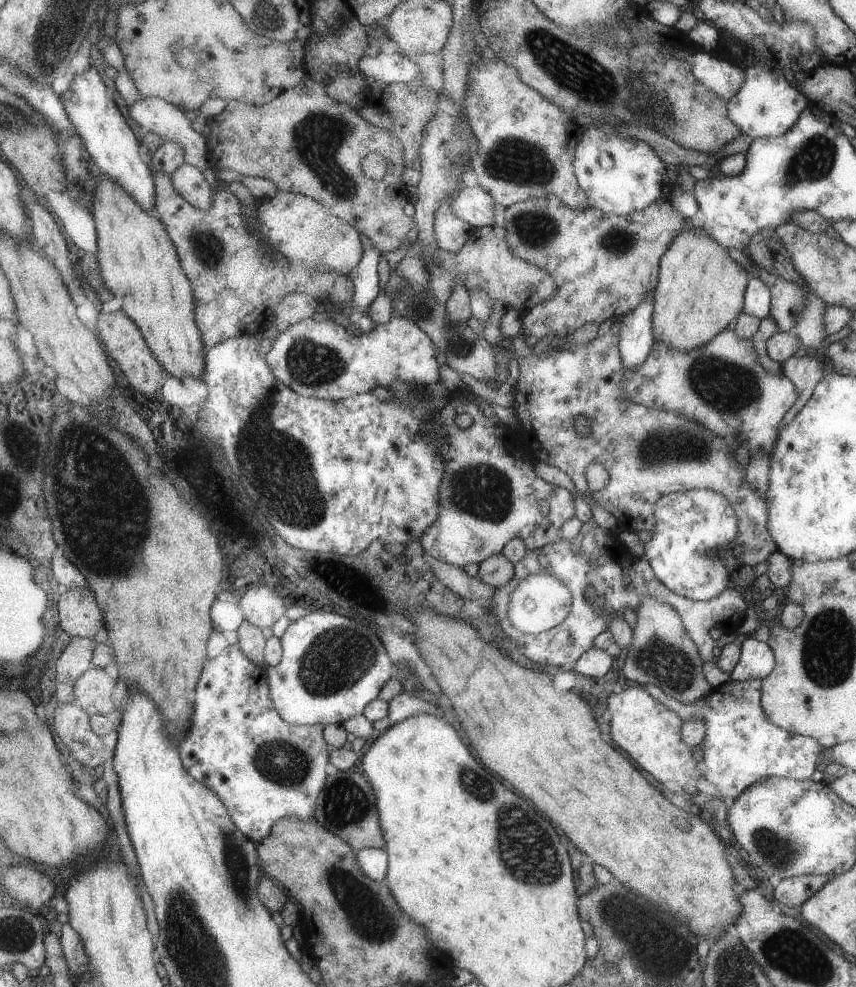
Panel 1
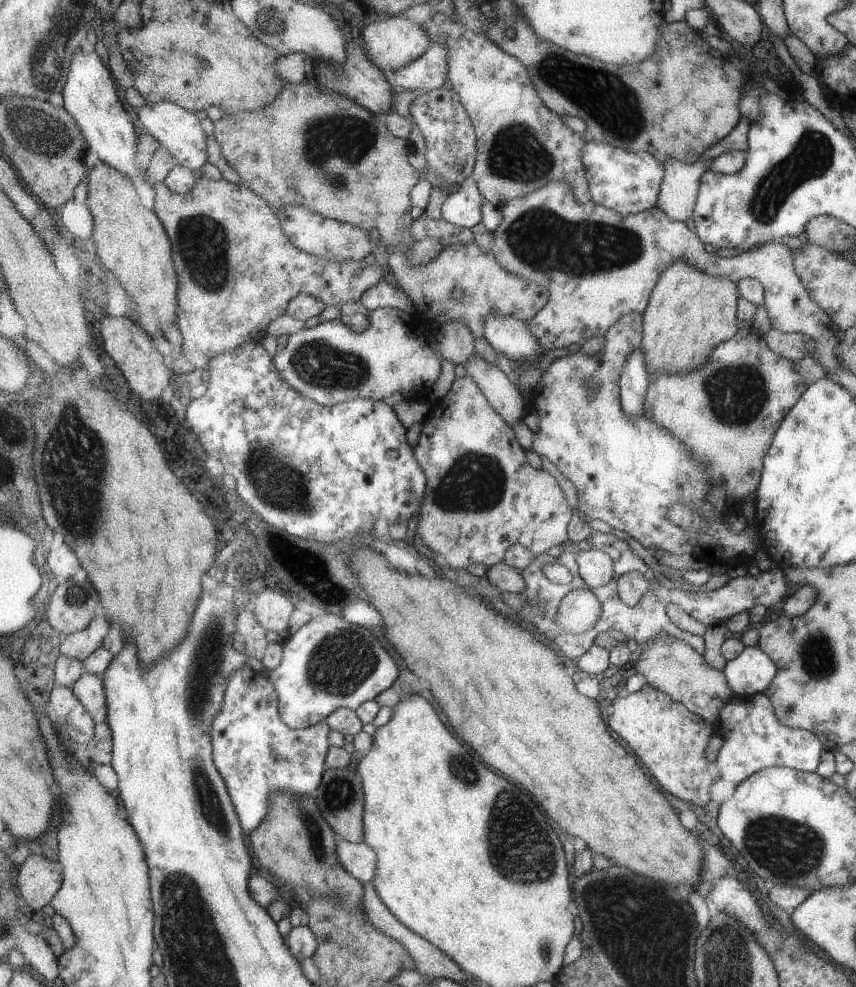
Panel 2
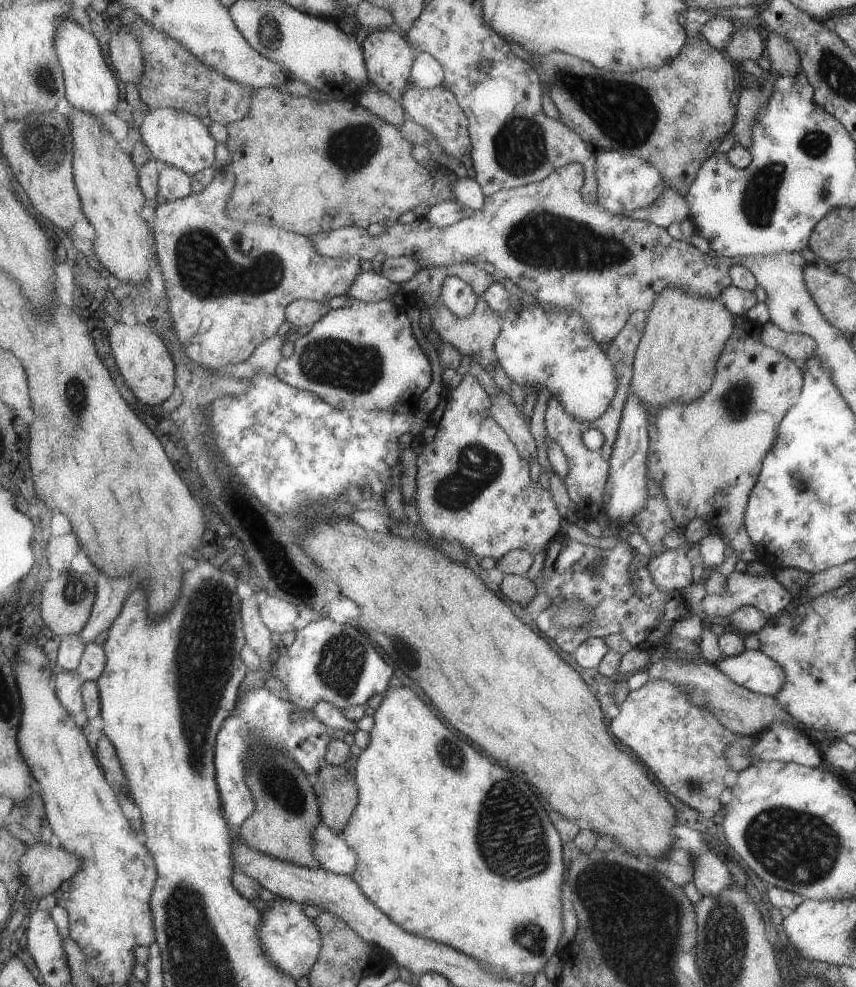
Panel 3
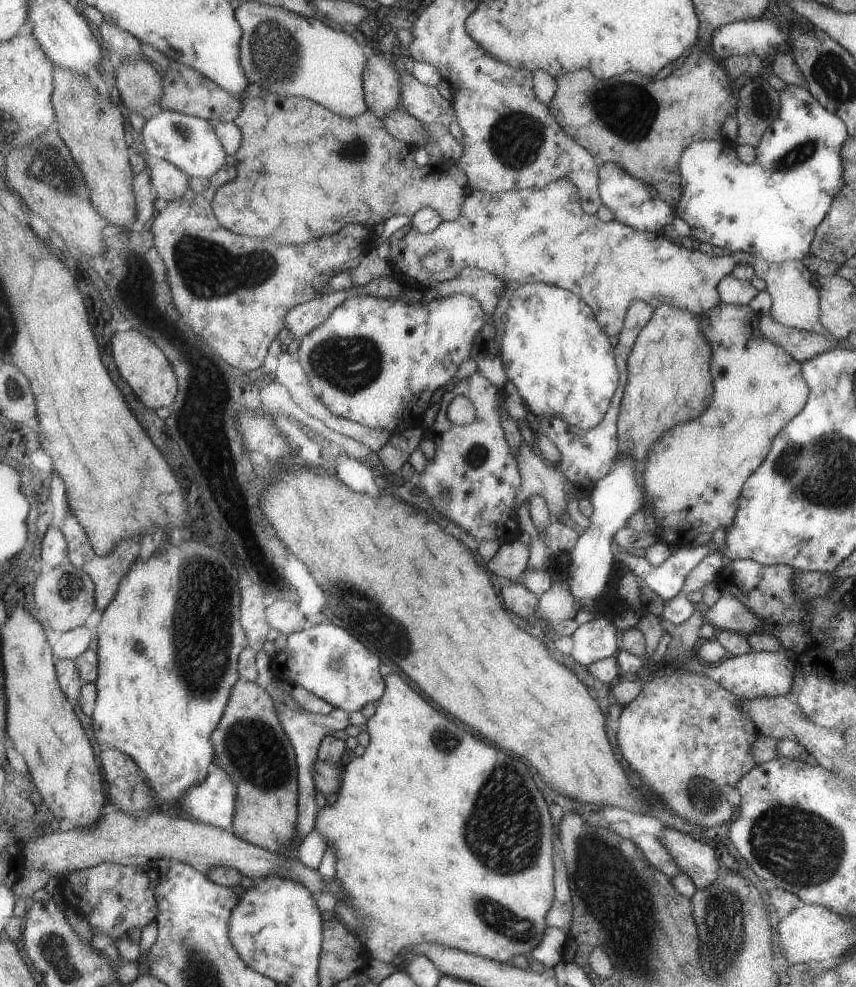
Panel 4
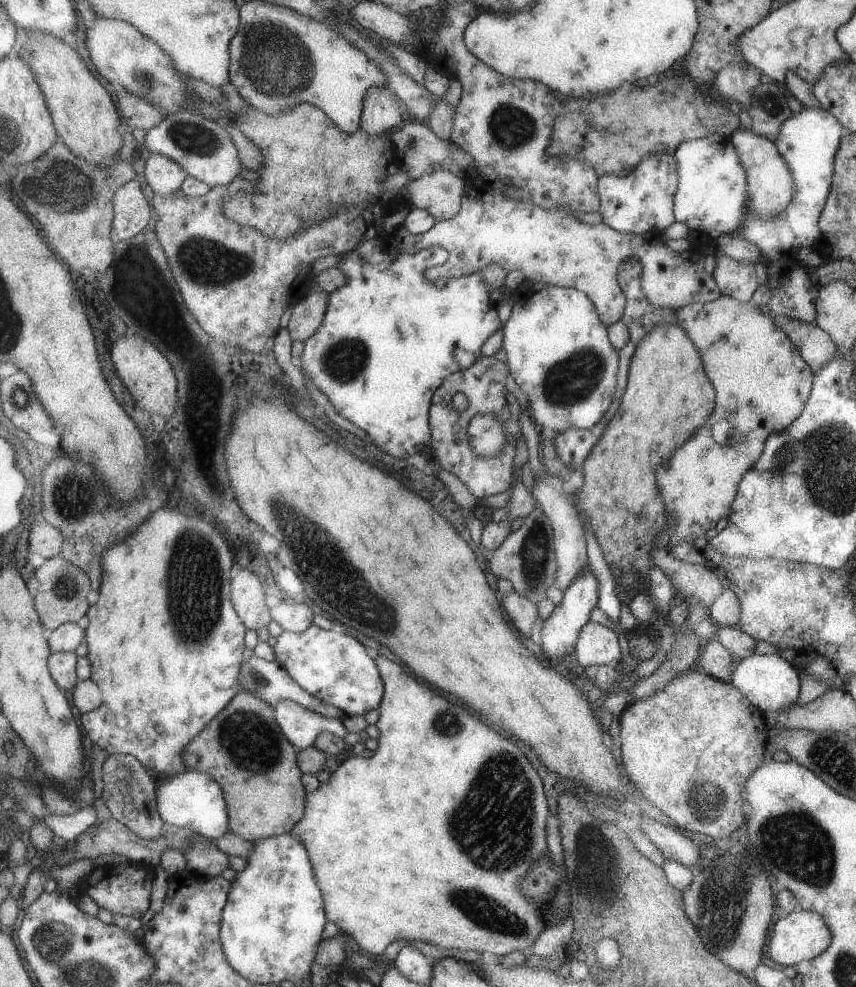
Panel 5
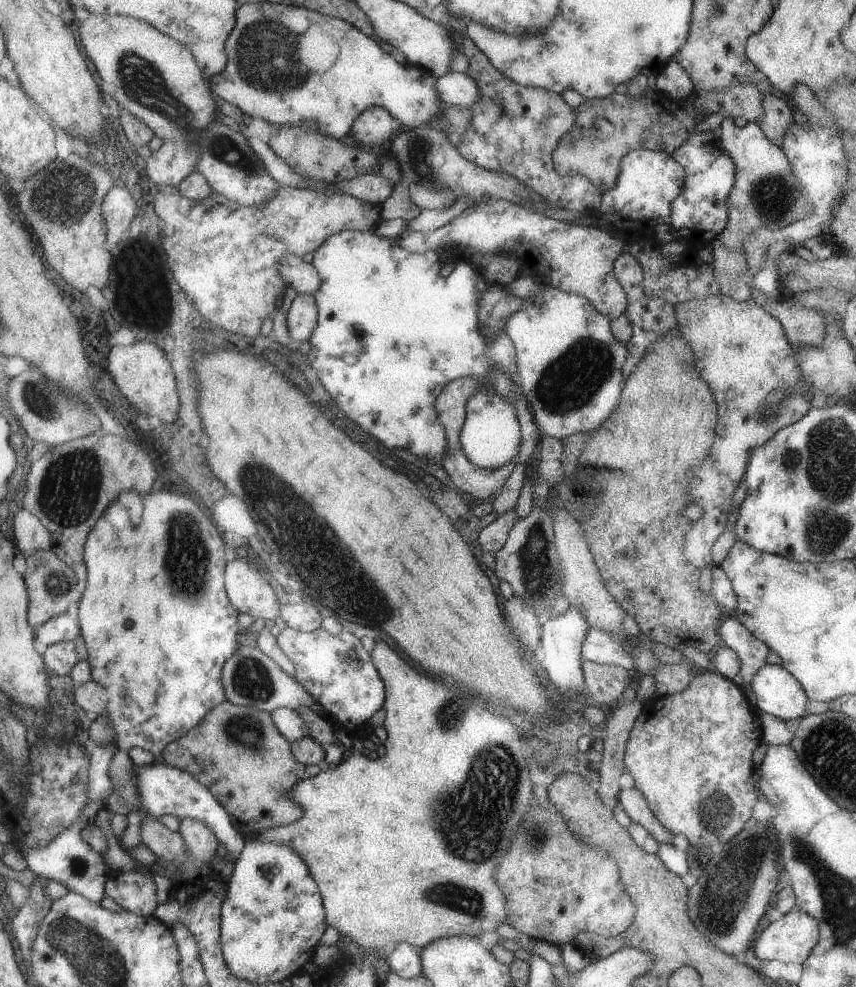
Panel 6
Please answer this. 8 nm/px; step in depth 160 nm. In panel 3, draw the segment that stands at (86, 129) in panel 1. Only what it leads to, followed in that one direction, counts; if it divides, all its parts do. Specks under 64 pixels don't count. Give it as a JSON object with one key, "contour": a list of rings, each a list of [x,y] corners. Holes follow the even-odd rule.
{"contour":[[[67,19],[56,32],[56,49],[62,62],[66,80],[66,100],[73,106],[85,109],[96,117],[115,112],[119,102],[119,82],[117,72],[105,60],[101,42],[86,32],[77,21]]]}

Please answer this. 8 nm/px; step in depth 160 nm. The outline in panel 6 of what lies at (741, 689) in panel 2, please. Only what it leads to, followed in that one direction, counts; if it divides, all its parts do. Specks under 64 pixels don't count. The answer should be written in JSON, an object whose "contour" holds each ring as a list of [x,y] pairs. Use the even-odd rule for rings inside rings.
{"contour":[[[765,663],[764,666],[750,680],[751,690],[755,694],[755,708],[766,712],[771,716],[780,718],[782,721],[800,720],[805,712],[805,704],[808,698],[805,697],[803,688],[799,682],[783,667]]]}

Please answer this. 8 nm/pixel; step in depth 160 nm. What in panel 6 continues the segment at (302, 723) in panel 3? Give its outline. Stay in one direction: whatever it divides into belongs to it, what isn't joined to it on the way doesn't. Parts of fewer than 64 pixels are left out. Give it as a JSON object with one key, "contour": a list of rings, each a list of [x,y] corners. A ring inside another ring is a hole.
{"contour":[[[152,762],[138,768],[137,780],[141,806],[127,814],[129,826],[119,838],[125,850],[130,851],[139,846],[141,841],[137,839],[137,830],[144,824],[146,817],[157,819],[163,814],[171,814],[180,820],[182,818],[194,818],[205,822],[221,840],[221,844],[227,846],[226,851],[233,854],[233,860],[237,860],[243,854],[246,847],[245,838],[237,830],[237,823],[231,818],[232,814],[217,800],[212,790],[198,781],[194,775],[181,770],[178,766],[172,767],[166,762],[164,764]]]}

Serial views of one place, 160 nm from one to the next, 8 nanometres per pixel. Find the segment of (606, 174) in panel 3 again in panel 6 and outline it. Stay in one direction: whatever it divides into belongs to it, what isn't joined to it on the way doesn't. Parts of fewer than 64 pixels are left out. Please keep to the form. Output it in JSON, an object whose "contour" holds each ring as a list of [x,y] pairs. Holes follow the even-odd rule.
{"contour":[[[643,148],[626,154],[621,161],[621,168],[615,188],[607,192],[603,198],[603,208],[607,206],[605,210],[613,210],[621,218],[627,218],[627,223],[631,220],[667,223],[674,232],[673,201],[685,190],[687,184],[685,167],[673,158],[671,152]]]}

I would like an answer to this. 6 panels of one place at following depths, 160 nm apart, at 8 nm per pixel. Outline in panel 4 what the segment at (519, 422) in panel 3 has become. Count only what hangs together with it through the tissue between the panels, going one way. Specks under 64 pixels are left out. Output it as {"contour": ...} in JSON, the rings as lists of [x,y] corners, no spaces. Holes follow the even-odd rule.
{"contour":[[[522,445],[518,456],[522,485],[517,493],[516,505],[523,506],[527,498],[533,495],[542,496],[548,502],[553,520],[564,516],[567,510],[567,496],[574,495],[579,500],[581,494],[575,485],[566,477],[556,465],[540,457],[534,448]]]}

